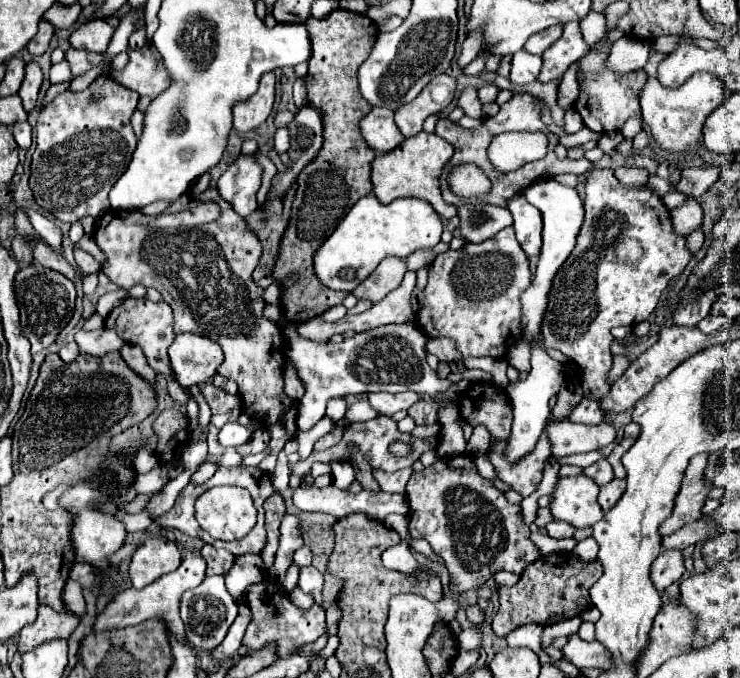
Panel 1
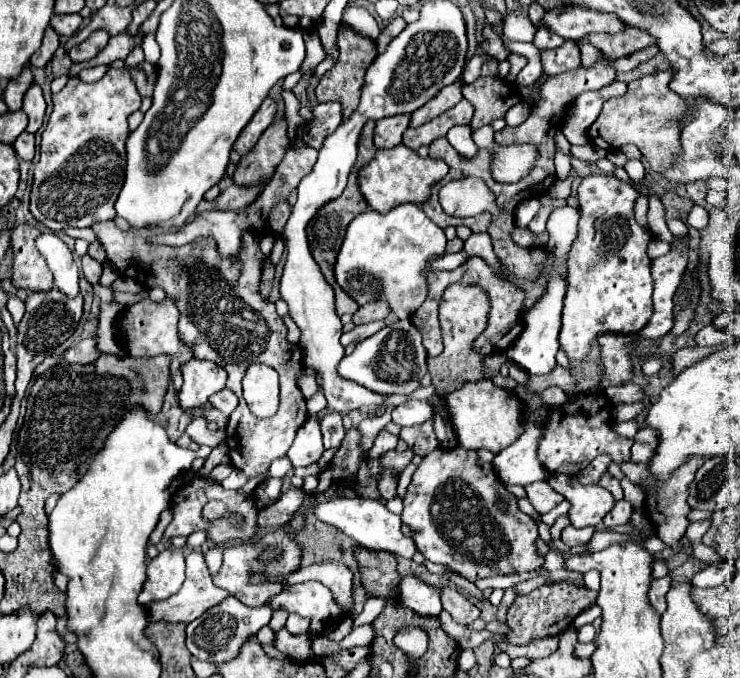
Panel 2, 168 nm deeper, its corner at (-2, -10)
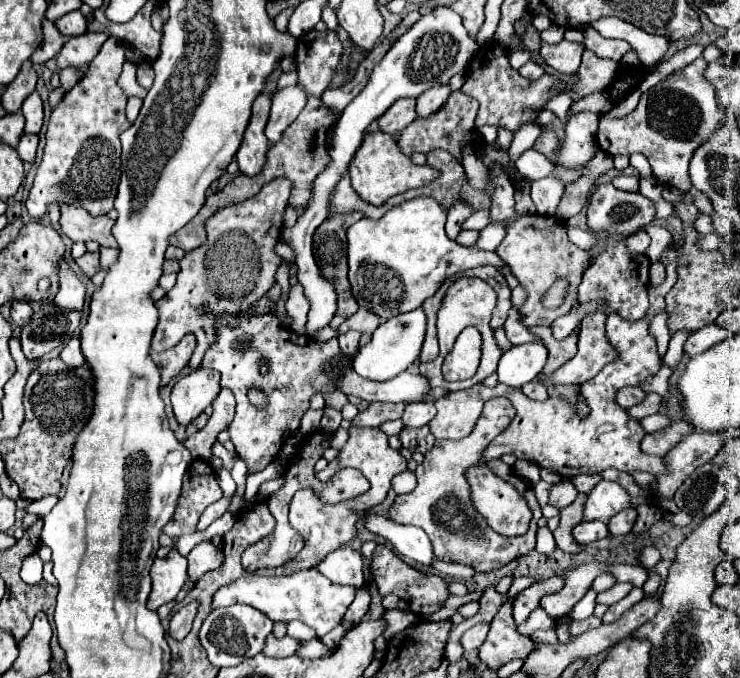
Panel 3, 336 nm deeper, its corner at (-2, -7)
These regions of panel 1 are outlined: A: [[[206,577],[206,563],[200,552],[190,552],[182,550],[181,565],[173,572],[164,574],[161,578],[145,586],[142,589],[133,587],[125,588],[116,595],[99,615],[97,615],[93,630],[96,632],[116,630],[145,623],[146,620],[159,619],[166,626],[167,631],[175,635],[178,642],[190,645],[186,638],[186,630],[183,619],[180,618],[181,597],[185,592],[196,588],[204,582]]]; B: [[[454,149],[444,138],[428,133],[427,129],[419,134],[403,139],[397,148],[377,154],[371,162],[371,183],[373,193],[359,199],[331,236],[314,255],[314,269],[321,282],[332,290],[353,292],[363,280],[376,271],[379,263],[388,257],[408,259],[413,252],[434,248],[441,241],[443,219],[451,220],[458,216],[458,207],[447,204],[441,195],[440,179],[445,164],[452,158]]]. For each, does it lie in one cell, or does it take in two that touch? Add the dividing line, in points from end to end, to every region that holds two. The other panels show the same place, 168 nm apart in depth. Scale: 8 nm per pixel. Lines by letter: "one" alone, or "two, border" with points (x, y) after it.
A: one
B: two, border (373, 192), (383, 204), (399, 197), (419, 197), (424, 199), (442, 219)

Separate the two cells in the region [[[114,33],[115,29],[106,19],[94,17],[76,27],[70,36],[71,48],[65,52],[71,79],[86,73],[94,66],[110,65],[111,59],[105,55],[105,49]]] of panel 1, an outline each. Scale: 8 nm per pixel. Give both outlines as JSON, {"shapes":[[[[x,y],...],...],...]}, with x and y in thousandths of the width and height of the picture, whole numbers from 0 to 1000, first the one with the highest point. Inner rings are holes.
{"shapes":[[[[127,27],[103,40],[95,53],[95,68],[101,72],[118,74],[138,80],[153,55],[153,43],[143,28]]],[[[93,71],[88,77],[88,88],[93,93],[96,105],[96,117],[103,115],[108,109],[116,108],[131,96],[149,96],[150,87],[142,78],[130,80],[118,74]]]]}

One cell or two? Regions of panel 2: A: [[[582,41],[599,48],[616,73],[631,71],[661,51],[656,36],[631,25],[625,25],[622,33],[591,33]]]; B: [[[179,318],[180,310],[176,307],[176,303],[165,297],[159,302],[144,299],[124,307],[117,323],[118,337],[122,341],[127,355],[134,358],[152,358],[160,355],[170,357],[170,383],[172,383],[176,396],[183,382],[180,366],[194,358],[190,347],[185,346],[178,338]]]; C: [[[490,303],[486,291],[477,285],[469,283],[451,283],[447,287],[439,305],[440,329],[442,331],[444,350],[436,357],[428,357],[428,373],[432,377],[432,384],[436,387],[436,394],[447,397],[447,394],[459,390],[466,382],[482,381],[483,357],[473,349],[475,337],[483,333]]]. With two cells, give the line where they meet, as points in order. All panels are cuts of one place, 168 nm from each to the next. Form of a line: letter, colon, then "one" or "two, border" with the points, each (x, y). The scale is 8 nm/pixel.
A: two, border (656, 45), (653, 43), (642, 49), (639, 48), (629, 55), (624, 55), (610, 61)
B: one
C: one

